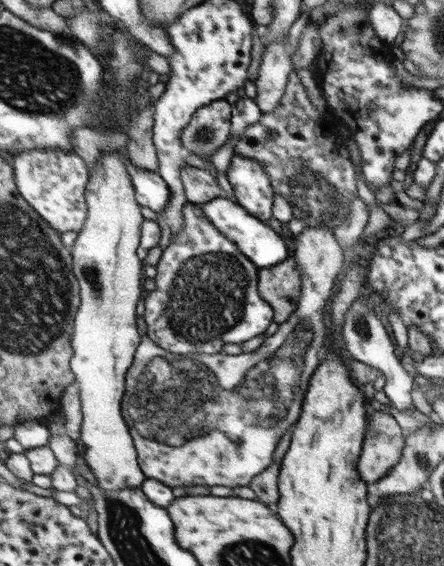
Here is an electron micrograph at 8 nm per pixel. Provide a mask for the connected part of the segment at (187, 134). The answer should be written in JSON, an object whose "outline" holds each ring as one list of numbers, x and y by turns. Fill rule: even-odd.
{"outline":[[218,99,202,106,194,113,189,125,182,131,182,148,202,158,225,145,230,137,230,105,226,99]]}

